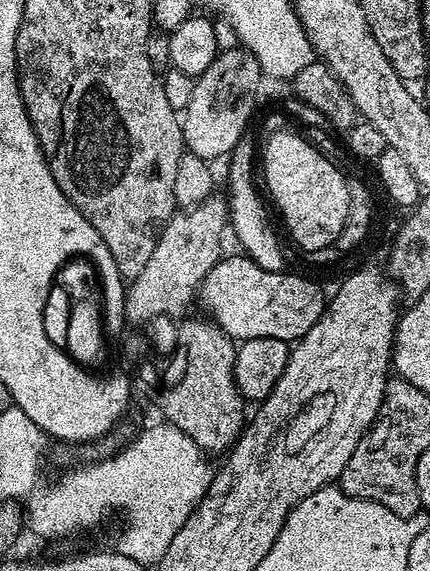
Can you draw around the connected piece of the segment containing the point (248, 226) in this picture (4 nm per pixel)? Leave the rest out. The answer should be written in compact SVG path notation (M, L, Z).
M252 130L243 131L237 141L237 145L231 151L227 161L229 169L227 171L227 188L225 194L228 204L228 224L231 233L234 233L239 241L242 252L261 266L267 272L282 271L283 247L279 244L279 235L273 231L269 221L267 209L259 197L259 193L253 181L253 159L257 157L257 143L255 147L255 137Z

